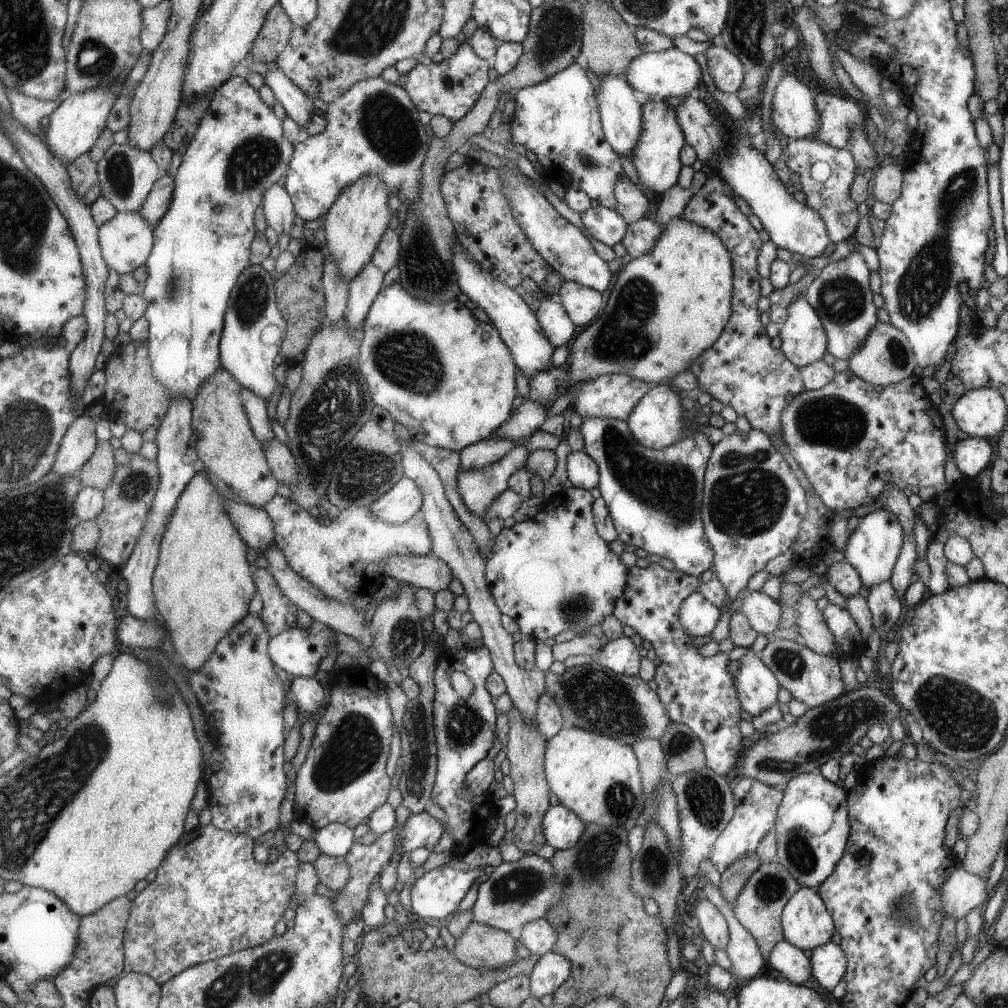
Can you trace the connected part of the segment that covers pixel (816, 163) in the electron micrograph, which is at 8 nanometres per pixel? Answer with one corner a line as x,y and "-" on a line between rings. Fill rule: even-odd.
808,138
795,139
794,141
790,140
787,142
786,147
782,149
782,152
787,154
785,164
789,167
790,172
797,172
799,175
798,182
802,186
800,192
806,196
805,204
810,206
814,211
817,211
820,217
823,218
833,244
850,237
860,217
856,209
856,204
852,202
850,197
851,183
853,182
854,176
860,171
851,153
845,148
835,148
818,140

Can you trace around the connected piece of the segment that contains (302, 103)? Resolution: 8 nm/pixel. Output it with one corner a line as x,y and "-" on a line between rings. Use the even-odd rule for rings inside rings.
274,63
271,64
270,69
271,71
266,74
266,83
271,87
276,100
283,106
285,114
299,128
303,128
313,116
314,108
311,105
311,99
297,88

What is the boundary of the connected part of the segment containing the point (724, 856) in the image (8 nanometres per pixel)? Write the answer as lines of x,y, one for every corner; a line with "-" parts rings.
742,777
737,782
734,788
736,804
734,817
722,830
717,841
715,841
712,852
709,854
709,859
715,868
721,870
730,865
736,858
754,852
759,841
766,836
767,831
774,828
776,808
783,793
783,788
778,789
749,777

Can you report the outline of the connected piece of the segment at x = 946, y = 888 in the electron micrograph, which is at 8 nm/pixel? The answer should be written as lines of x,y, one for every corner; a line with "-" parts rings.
956,862
956,864
954,865
954,869
951,871
950,876
947,877
947,880
944,881
942,888
939,889
939,894
940,894
939,911
942,912
942,915
944,917
952,916
955,919
955,921
957,921
959,918
965,916
969,912
969,910
975,908
975,906
979,906
983,902
983,900
987,898
985,893
985,884
987,882
988,873
989,872
987,872
987,876
985,877
971,875
962,867
961,862

